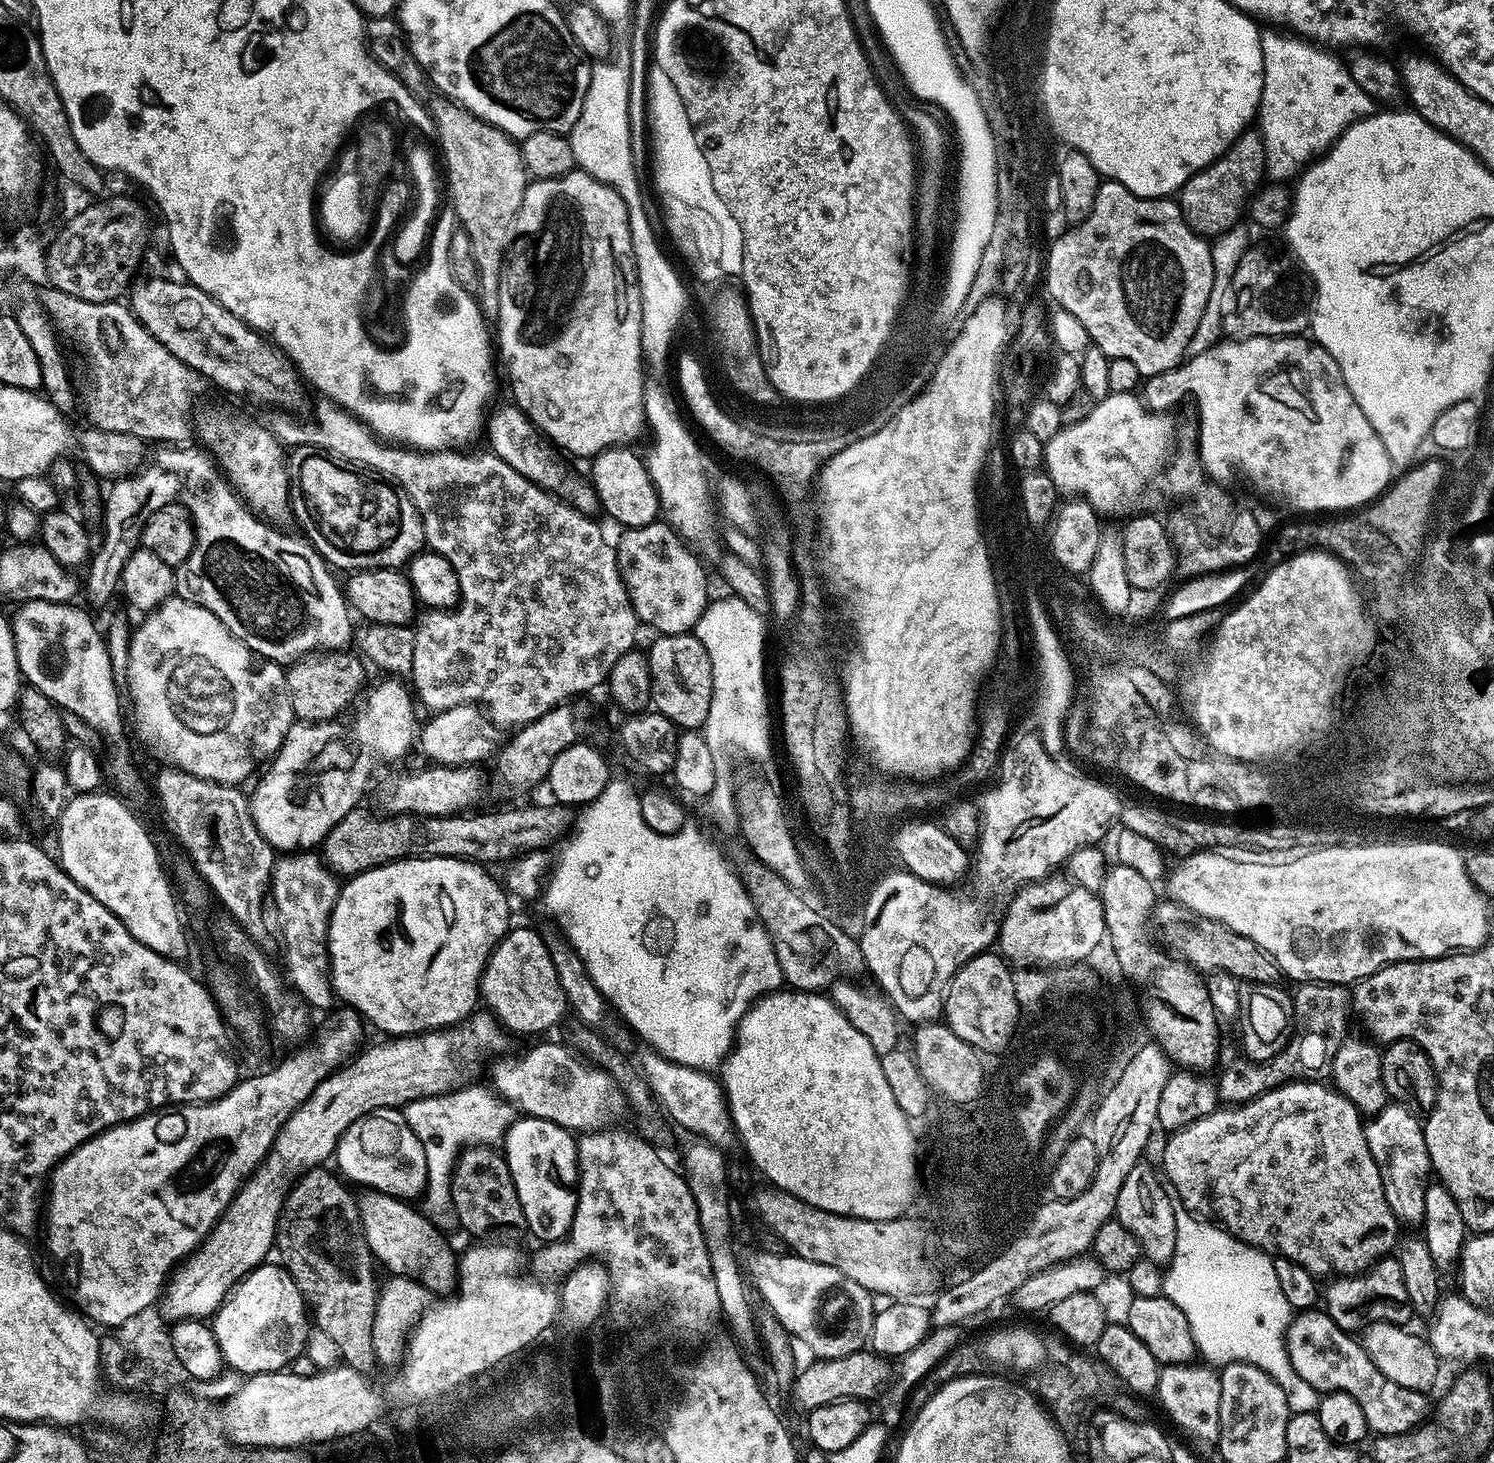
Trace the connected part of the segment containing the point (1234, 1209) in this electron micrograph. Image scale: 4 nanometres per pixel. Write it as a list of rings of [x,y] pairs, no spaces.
[[[1298,1080],[1281,1084],[1280,1087],[1270,1090],[1245,1104],[1217,1107],[1216,1111],[1206,1118],[1194,1122],[1189,1128],[1179,1128],[1176,1132],[1171,1133],[1167,1137],[1168,1145],[1164,1148],[1162,1176],[1170,1185],[1175,1199],[1181,1205],[1184,1203],[1183,1207],[1187,1211],[1199,1214],[1205,1221],[1223,1226],[1231,1236],[1237,1236],[1245,1244],[1250,1244],[1252,1247],[1269,1254],[1290,1258],[1290,1262],[1298,1262],[1298,1266],[1310,1270],[1313,1276],[1317,1278],[1323,1277],[1322,1274],[1327,1268],[1336,1272],[1332,1274],[1355,1276],[1371,1268],[1376,1261],[1384,1259],[1395,1249],[1398,1243],[1398,1231],[1396,1232],[1398,1221],[1386,1202],[1384,1183],[1378,1174],[1378,1166],[1370,1154],[1364,1125],[1365,1121],[1362,1119],[1359,1110],[1342,1093],[1337,1092],[1335,1087],[1329,1086],[1327,1083]]]

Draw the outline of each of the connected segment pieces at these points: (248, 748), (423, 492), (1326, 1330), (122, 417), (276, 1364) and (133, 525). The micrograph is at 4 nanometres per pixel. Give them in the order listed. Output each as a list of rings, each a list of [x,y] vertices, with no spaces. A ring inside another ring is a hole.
[[[173,594],[167,600],[162,601],[152,611],[145,615],[144,621],[140,625],[136,624],[134,631],[131,633],[129,642],[129,666],[126,675],[128,682],[128,692],[126,688],[126,696],[132,699],[132,712],[130,708],[130,720],[136,723],[136,736],[153,752],[156,756],[161,756],[165,765],[172,765],[174,768],[180,768],[186,774],[192,774],[198,779],[206,779],[212,783],[227,784],[240,786],[243,780],[255,770],[259,769],[265,762],[271,761],[272,757],[279,752],[282,742],[286,738],[286,734],[290,730],[290,726],[294,722],[292,715],[292,703],[288,697],[288,677],[285,669],[277,664],[274,660],[268,660],[264,656],[260,656],[256,652],[252,652],[238,638],[234,638],[234,634],[230,634],[230,630],[226,630],[226,626],[222,626],[222,622],[218,622],[218,618],[214,618],[214,614],[210,614],[210,610],[206,610],[202,606],[192,604],[189,600],[184,599],[179,594]]]
[[[343,410],[332,412],[332,424],[336,424],[336,432],[344,432],[344,436],[340,436],[340,440],[328,440],[328,444],[332,444],[331,455],[341,462],[368,470],[371,469],[368,467],[372,464],[371,458],[368,457],[372,448],[376,452],[381,452],[384,455],[384,464],[380,464],[374,469],[375,475],[387,480],[390,484],[395,484],[401,492],[407,494],[414,510],[418,510],[420,515],[425,545],[431,551],[442,554],[442,558],[446,558],[446,562],[450,562],[450,566],[458,578],[460,599],[457,600],[456,607],[447,610],[425,611],[423,613],[425,616],[419,617],[420,625],[418,625],[418,620],[414,628],[414,660],[410,684],[419,703],[421,705],[424,703],[429,708],[429,713],[432,714],[448,711],[452,707],[458,707],[459,704],[477,705],[482,709],[483,715],[489,721],[492,719],[498,727],[519,730],[530,721],[536,721],[542,714],[571,701],[573,699],[571,696],[592,692],[599,684],[601,687],[607,681],[614,664],[634,648],[638,621],[634,606],[630,602],[630,594],[626,590],[620,567],[616,561],[615,547],[610,540],[608,544],[603,530],[592,521],[595,519],[591,515],[577,512],[576,509],[568,507],[563,500],[553,496],[552,493],[546,492],[534,482],[522,478],[522,474],[518,474],[518,470],[514,470],[514,466],[502,462],[502,458],[492,455],[491,451],[483,450],[484,452],[476,453],[472,452],[476,450],[449,450],[447,452],[411,450],[387,443],[375,436],[364,436],[364,432],[356,432],[356,428],[352,428],[354,419],[355,416]],[[348,432],[356,432],[356,440],[360,440],[360,444],[348,444]],[[536,592],[544,592],[544,624],[540,624],[540,612],[532,605],[536,600]]]
[[[1300,1310],[1288,1328],[1288,1353],[1302,1382],[1310,1382],[1319,1392],[1345,1392],[1362,1406],[1369,1429],[1376,1436],[1411,1432],[1429,1419],[1428,1396],[1398,1386],[1370,1362],[1363,1343],[1353,1333],[1342,1331],[1324,1310]]]
[[[51,286],[39,291],[39,299],[53,327],[80,348],[88,362],[90,388],[82,398],[82,408],[93,429],[128,434],[145,442],[174,442],[176,446],[194,436],[194,420],[189,415],[194,396],[202,385],[199,373],[186,366],[138,322],[131,309],[121,301],[86,302]]]
[[[265,1262],[248,1273],[231,1292],[223,1306],[211,1317],[210,1327],[218,1342],[225,1365],[231,1371],[241,1372],[245,1377],[257,1376],[263,1372],[283,1372],[298,1357],[305,1355],[310,1335],[310,1313],[294,1278],[279,1263]]]
[[[160,474],[156,484],[130,484],[125,483],[124,492],[115,496],[108,491],[105,493],[102,504],[102,523],[104,522],[104,538],[100,548],[93,551],[86,566],[88,574],[86,582],[82,584],[82,596],[84,594],[89,609],[100,610],[106,607],[112,600],[114,594],[120,588],[120,576],[125,567],[125,562],[137,549],[140,541],[141,530],[146,521],[157,513],[158,510],[173,507],[175,504],[183,506],[185,503],[185,487],[177,483],[174,488],[171,484],[174,480],[171,475]]]

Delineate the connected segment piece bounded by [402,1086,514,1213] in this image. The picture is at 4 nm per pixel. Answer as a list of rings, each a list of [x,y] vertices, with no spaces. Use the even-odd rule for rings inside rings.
[[[472,1087],[444,1092],[441,1096],[424,1096],[405,1104],[402,1109],[404,1121],[410,1130],[414,1130],[426,1156],[427,1199],[432,1199],[433,1206],[440,1212],[447,1213],[452,1203],[452,1171],[461,1151],[477,1146],[499,1145],[514,1119],[514,1109],[507,1100],[500,1099],[495,1091],[487,1087]]]

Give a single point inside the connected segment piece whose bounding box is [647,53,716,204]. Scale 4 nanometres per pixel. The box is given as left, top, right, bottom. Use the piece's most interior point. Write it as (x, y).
(682, 164)

